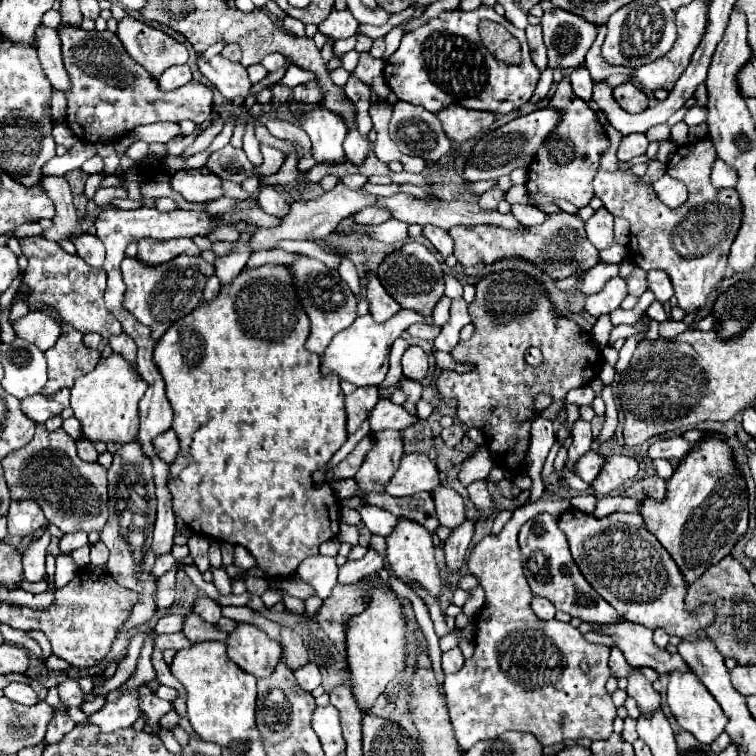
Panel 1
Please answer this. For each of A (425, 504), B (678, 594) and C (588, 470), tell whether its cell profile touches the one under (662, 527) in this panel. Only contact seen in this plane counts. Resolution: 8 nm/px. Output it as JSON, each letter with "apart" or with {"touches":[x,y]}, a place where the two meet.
{"A":"apart","B":{"touches":[665,549]},"C":"apart"}

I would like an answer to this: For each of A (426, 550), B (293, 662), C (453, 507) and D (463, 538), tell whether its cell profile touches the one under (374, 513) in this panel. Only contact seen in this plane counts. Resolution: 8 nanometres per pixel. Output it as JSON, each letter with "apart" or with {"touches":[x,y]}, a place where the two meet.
{"A":{"touches":[392,526]},"B":"apart","C":"apart","D":"apart"}

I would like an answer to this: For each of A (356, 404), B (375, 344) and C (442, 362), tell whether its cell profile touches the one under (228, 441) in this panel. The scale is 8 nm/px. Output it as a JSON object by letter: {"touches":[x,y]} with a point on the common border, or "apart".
{"A":{"touches":[346,415]},"B":{"touches":[329,374]},"C":"apart"}

